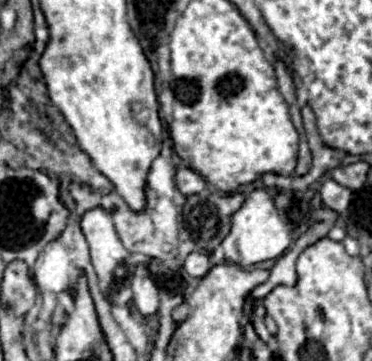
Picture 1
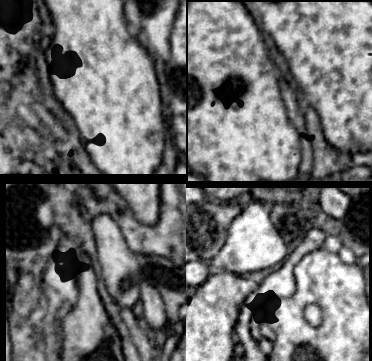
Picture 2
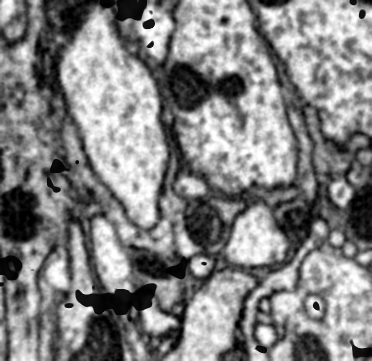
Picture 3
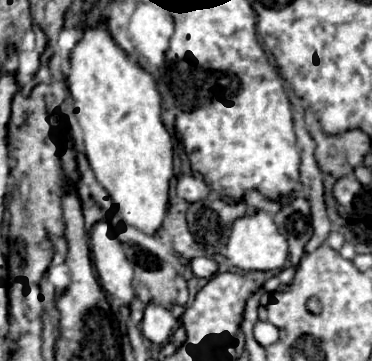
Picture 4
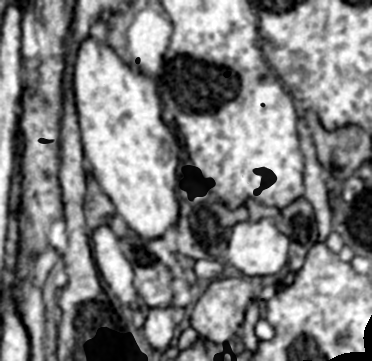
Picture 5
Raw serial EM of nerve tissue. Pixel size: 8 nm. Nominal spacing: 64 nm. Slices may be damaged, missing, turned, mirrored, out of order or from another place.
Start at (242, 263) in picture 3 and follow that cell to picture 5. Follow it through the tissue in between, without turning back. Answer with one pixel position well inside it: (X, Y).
(256, 248)

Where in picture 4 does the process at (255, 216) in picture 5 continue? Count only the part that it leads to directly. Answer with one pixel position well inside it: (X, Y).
(256, 201)

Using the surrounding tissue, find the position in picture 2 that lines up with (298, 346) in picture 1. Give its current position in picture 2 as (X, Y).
(294, 353)

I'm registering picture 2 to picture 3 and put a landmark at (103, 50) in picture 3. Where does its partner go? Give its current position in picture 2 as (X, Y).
(103, 43)

